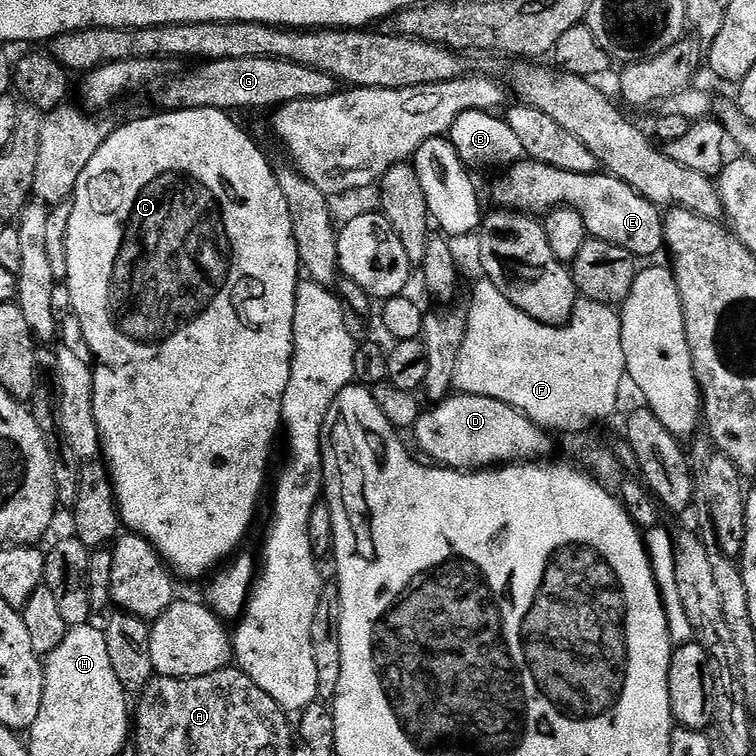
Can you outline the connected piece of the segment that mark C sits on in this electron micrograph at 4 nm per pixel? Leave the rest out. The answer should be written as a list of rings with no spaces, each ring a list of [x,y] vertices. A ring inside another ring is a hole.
[[[182,108],[179,110],[161,111],[161,116],[144,116],[141,120],[132,120],[129,124],[113,127],[111,134],[98,146],[98,154],[90,158],[86,170],[82,170],[82,178],[78,178],[78,186],[71,197],[72,213],[70,214],[70,230],[66,234],[66,255],[69,274],[66,285],[70,290],[74,320],[77,320],[78,331],[88,344],[88,352],[94,361],[94,422],[98,422],[98,434],[102,449],[102,460],[112,477],[112,488],[116,491],[116,507],[120,510],[120,523],[129,533],[146,538],[156,548],[164,563],[181,581],[203,581],[209,574],[215,573],[229,558],[241,551],[240,543],[248,536],[252,528],[252,519],[256,516],[256,503],[260,500],[260,491],[264,488],[264,479],[268,476],[268,459],[272,456],[272,443],[276,440],[276,432],[281,431],[282,398],[286,394],[286,382],[290,382],[292,369],[292,343],[294,342],[294,298],[296,285],[302,279],[302,269],[298,258],[298,246],[294,242],[294,226],[290,226],[290,206],[286,206],[286,198],[282,198],[282,186],[278,186],[273,165],[268,165],[264,152],[232,121],[233,117],[217,108]]]

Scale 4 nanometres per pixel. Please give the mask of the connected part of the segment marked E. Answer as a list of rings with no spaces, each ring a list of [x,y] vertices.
[[[523,158],[501,171],[492,188],[497,209],[529,214],[547,214],[553,208],[577,208],[586,222],[589,237],[605,240],[630,250],[637,258],[652,256],[665,247],[664,216],[661,209],[638,194],[617,176],[603,171],[573,172],[546,166],[537,160]]]

